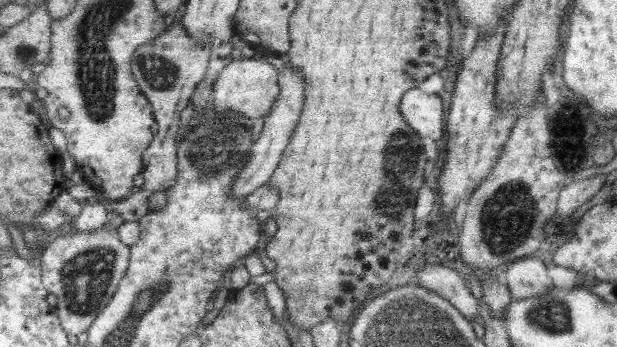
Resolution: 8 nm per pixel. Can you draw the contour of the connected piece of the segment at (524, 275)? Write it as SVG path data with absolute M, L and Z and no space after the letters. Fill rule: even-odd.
M524 256L504 269L507 287L515 300L538 298L553 287L553 280L546 274L546 266L537 256Z

